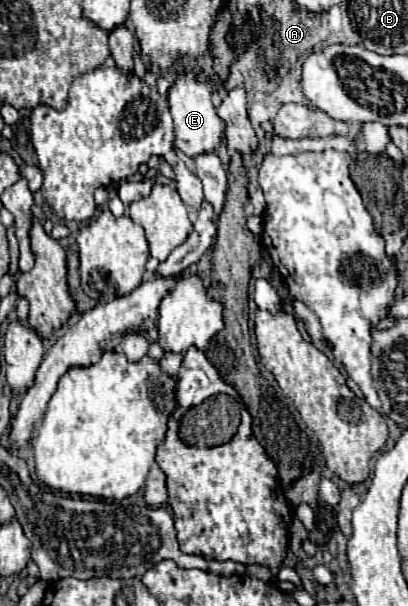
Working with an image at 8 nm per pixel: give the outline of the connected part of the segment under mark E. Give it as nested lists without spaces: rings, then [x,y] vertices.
[[[182,73],[178,81],[170,87],[168,93],[168,103],[170,103],[170,113],[174,119],[174,145],[184,151],[190,159],[196,159],[202,153],[216,151],[222,143],[224,137],[224,121],[218,117],[212,99],[210,99],[210,89],[202,83],[196,81],[196,77],[190,73]]]

